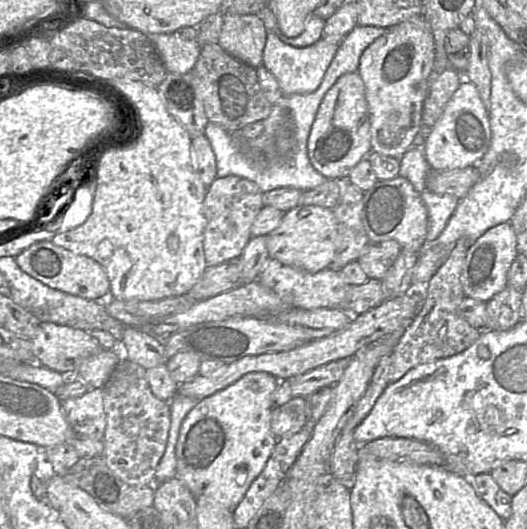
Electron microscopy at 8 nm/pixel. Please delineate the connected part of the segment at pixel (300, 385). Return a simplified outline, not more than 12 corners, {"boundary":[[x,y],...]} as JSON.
{"boundary":[[336,360],[289,379],[293,397],[332,387],[348,360]]}

